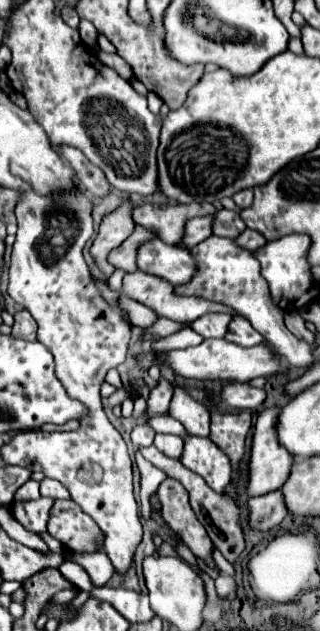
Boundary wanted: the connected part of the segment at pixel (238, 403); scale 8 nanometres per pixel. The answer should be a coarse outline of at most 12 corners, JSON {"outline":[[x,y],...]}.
{"outline":[[232,381],[220,399],[230,409],[250,411],[266,399],[264,389]]}

